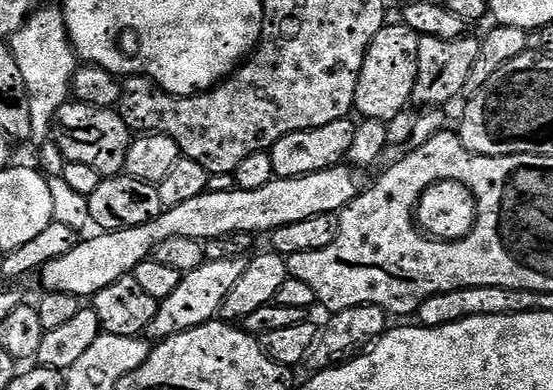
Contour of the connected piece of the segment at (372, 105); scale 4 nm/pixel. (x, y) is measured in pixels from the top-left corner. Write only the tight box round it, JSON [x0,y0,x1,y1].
[355,23,420,122]

